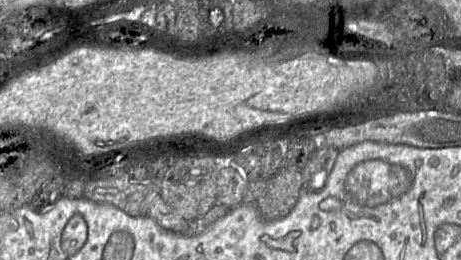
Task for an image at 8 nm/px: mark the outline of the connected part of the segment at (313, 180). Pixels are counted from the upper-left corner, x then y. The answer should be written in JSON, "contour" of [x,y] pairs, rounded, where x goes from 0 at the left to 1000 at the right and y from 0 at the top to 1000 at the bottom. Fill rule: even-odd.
{"contour":[[[694,558],[653,654],[655,723],[675,738],[696,735],[716,673],[735,581],[714,558]]]}

